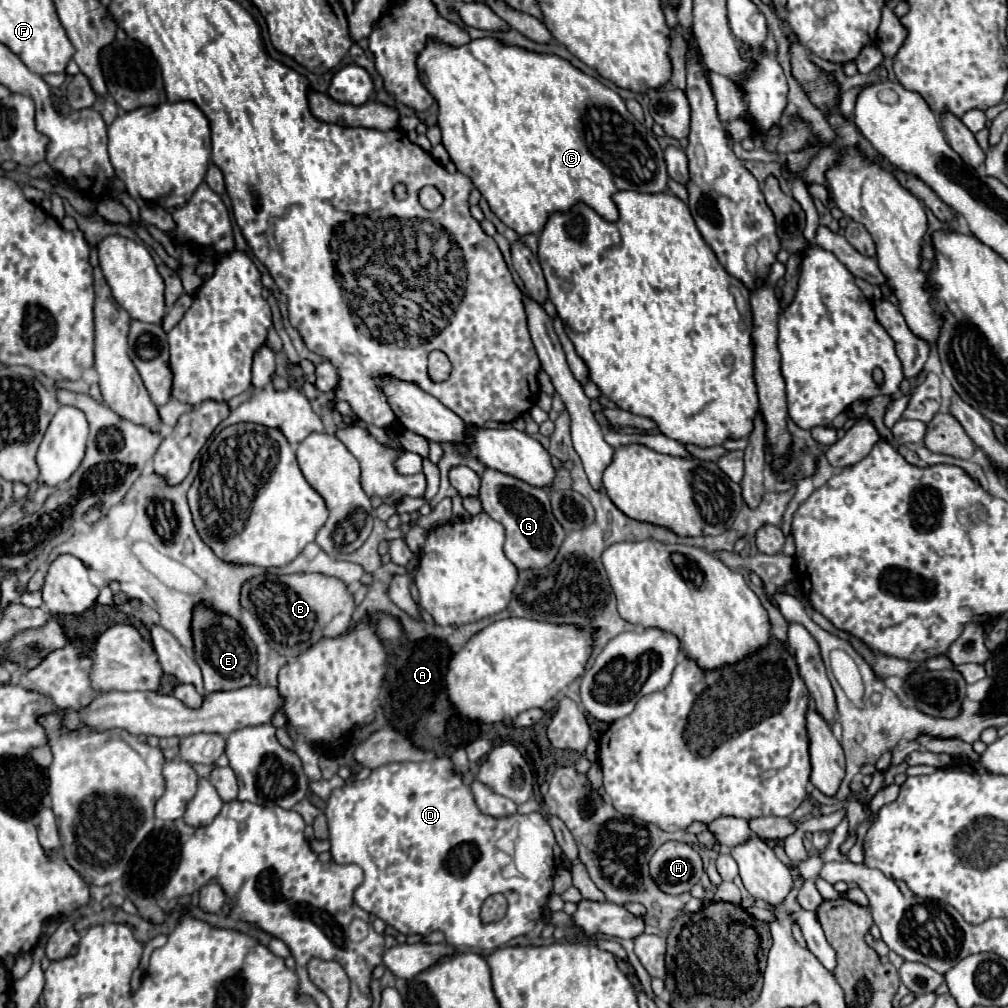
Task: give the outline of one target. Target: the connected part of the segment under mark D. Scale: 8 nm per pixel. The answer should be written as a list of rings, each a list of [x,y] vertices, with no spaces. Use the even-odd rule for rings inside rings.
[[[433,758],[427,762],[395,762],[379,766],[365,780],[349,782],[335,788],[327,800],[325,808],[329,824],[331,856],[337,864],[357,864],[365,878],[355,890],[355,902],[369,914],[385,920],[389,926],[405,936],[429,934],[441,930],[445,940],[453,948],[477,948],[479,952],[491,952],[511,938],[523,936],[533,930],[535,922],[541,918],[545,900],[553,889],[555,864],[553,840],[539,840],[541,860],[531,866],[531,876],[507,878],[503,870],[513,862],[513,856],[497,848],[497,842],[515,826],[521,818],[519,814],[507,818],[491,818],[479,812],[471,788],[463,784],[461,776],[455,772],[449,758]],[[491,894],[505,894],[509,910],[499,922],[483,922],[479,912],[483,902]]]

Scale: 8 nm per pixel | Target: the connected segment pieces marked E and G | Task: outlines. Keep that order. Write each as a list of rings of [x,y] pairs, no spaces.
[[[197,606],[193,616],[193,638],[195,638],[197,662],[203,670],[203,682],[209,694],[221,690],[237,690],[255,682],[257,676],[255,646],[249,640],[249,636],[241,630],[235,618],[217,614],[205,606]]]
[[[485,468],[481,476],[481,506],[495,522],[505,528],[505,556],[517,566],[517,570],[541,570],[555,560],[567,532],[555,520],[551,512],[549,492],[543,488],[529,486],[523,480],[515,480],[503,472],[495,472],[493,468]]]

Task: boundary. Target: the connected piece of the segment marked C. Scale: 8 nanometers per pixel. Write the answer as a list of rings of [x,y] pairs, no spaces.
[[[481,38],[481,40],[471,40],[469,44],[465,44],[461,48],[449,48],[449,46],[443,46],[443,44],[429,42],[427,48],[419,54],[417,66],[419,66],[423,86],[435,96],[435,100],[439,104],[439,126],[441,126],[441,134],[443,134],[441,142],[443,142],[445,150],[449,152],[451,160],[455,162],[459,172],[463,172],[465,176],[469,176],[473,180],[473,184],[477,186],[481,196],[485,196],[485,200],[489,202],[489,206],[497,214],[497,218],[503,224],[507,224],[509,228],[513,228],[519,236],[539,234],[543,230],[543,226],[547,224],[551,214],[569,212],[571,206],[579,204],[579,202],[593,208],[605,220],[615,222],[619,218],[619,208],[613,202],[615,192],[623,192],[623,190],[635,190],[635,192],[643,192],[643,194],[669,192],[667,164],[663,160],[663,150],[657,144],[655,136],[649,134],[647,128],[629,114],[623,98],[615,90],[607,88],[597,78],[587,76],[585,72],[577,70],[567,60],[563,60],[559,56],[549,56],[549,54],[535,54],[535,52],[515,48],[515,46],[503,46],[493,38]]]

